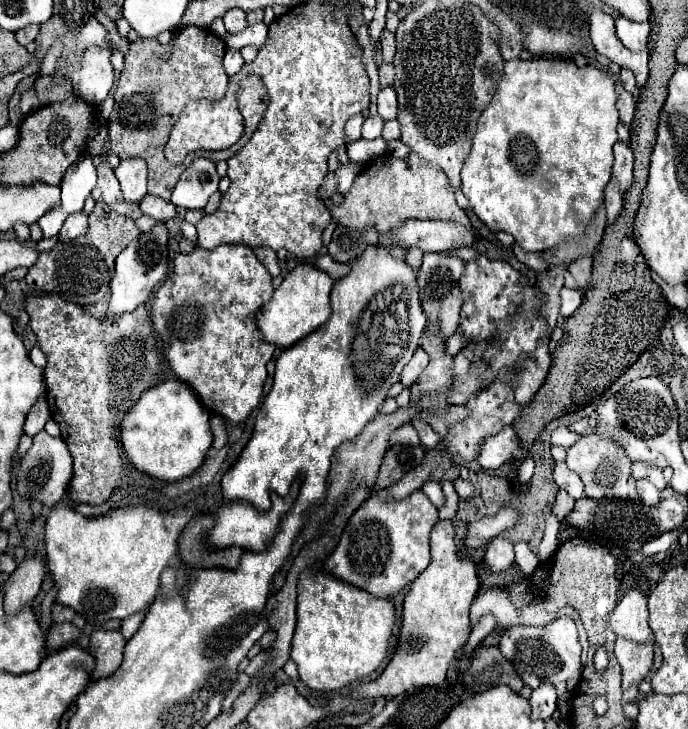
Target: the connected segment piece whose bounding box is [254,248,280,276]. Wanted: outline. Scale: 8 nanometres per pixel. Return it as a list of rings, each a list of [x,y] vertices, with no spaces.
[[[256,248],[254,254],[258,256],[258,260],[266,266],[266,270],[268,270],[272,276],[278,276],[278,274],[280,274],[278,258],[276,258],[276,252],[274,252],[272,248]]]

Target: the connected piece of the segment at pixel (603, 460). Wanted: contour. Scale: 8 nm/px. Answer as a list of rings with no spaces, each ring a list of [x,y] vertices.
[[[588,434],[580,442],[576,442],[572,448],[568,448],[568,458],[566,464],[572,472],[576,472],[584,486],[586,486],[586,496],[592,500],[600,498],[628,498],[634,502],[640,502],[638,490],[636,490],[636,478],[632,478],[632,460],[610,438],[602,438],[598,434]]]

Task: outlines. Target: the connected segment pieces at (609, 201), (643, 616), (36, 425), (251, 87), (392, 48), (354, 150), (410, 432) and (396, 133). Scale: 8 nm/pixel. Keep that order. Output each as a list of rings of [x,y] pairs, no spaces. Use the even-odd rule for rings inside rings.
[[[610,182],[606,186],[606,196],[604,196],[604,202],[606,202],[606,210],[608,210],[608,224],[612,226],[616,222],[616,218],[620,218],[620,212],[622,212],[622,194],[616,190],[616,184]]]
[[[630,588],[616,604],[610,616],[610,624],[618,636],[634,642],[654,642],[654,634],[648,626],[648,598],[640,588]]]
[[[38,400],[38,402],[34,404],[34,408],[30,410],[30,414],[26,416],[24,434],[28,434],[28,436],[34,438],[40,430],[44,430],[44,424],[46,424],[48,418],[50,418],[50,410],[48,410],[46,400]]]
[[[252,74],[252,76],[248,76],[248,78],[242,80],[236,98],[238,98],[240,114],[244,116],[244,134],[226,152],[216,152],[216,158],[210,158],[212,162],[220,162],[220,160],[232,158],[250,140],[250,136],[254,134],[254,130],[256,130],[256,126],[258,126],[258,122],[260,122],[260,118],[262,118],[262,114],[266,110],[266,104],[268,104],[266,88],[264,88],[260,76],[256,76],[256,74]]]
[[[384,30],[380,36],[380,46],[382,46],[382,56],[384,62],[392,62],[394,54],[396,54],[396,40],[394,40],[394,32]]]
[[[378,138],[378,140],[360,140],[360,142],[348,146],[348,158],[352,162],[364,164],[364,162],[368,162],[372,158],[382,156],[386,150],[388,148],[386,148],[386,142],[382,138]]]
[[[404,424],[400,428],[396,428],[396,432],[392,432],[388,446],[396,446],[396,444],[420,444],[416,430],[412,428],[412,424]]]
[[[396,119],[385,122],[382,131],[382,137],[387,142],[391,140],[400,139],[401,137],[400,124]]]

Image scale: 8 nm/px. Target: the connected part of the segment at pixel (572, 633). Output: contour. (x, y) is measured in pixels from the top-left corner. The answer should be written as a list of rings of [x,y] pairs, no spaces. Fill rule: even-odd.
[[[560,618],[546,626],[510,626],[502,634],[500,640],[500,652],[506,656],[506,660],[512,662],[516,668],[516,674],[522,678],[526,686],[536,690],[542,682],[558,684],[574,678],[582,666],[580,662],[580,642],[578,642],[578,630],[574,620]]]

